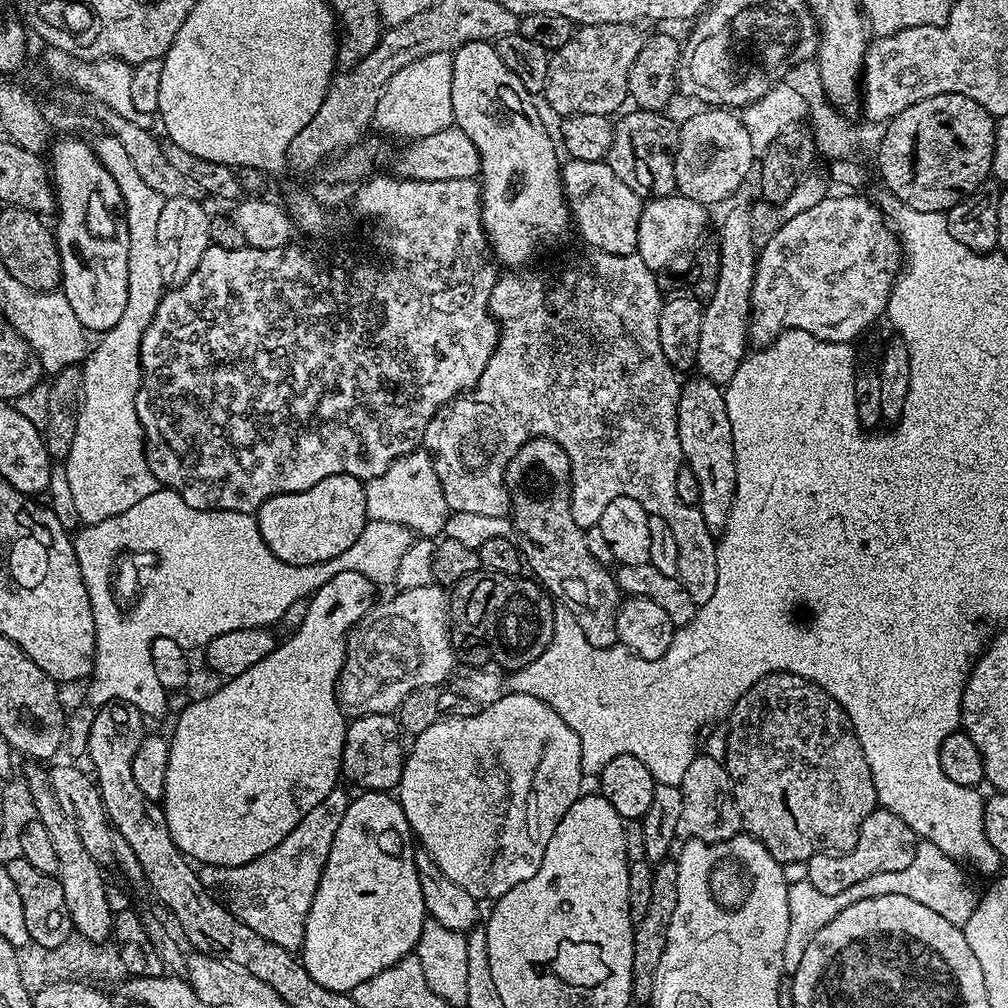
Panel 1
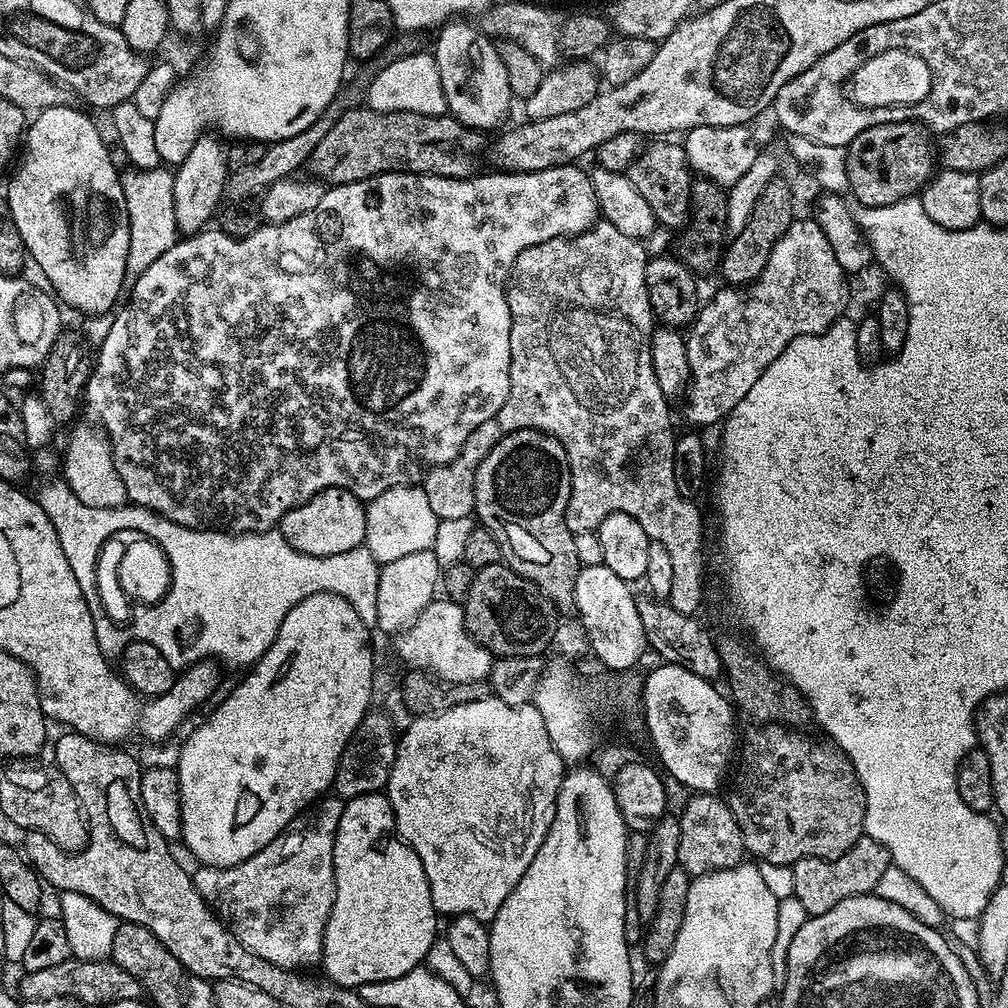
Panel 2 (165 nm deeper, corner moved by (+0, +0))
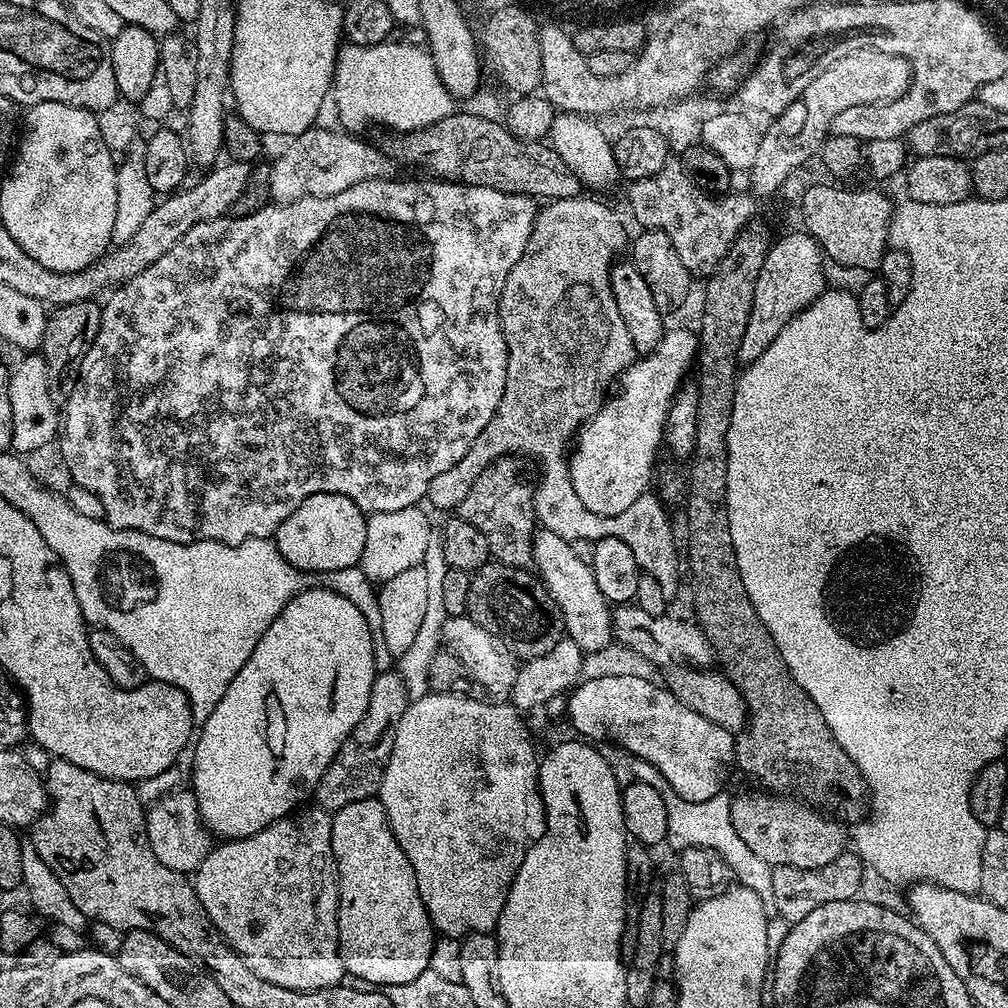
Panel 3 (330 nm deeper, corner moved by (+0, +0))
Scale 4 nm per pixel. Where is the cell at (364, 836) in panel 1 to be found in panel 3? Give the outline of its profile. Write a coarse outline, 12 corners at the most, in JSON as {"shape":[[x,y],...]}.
{"shape":[[379,798],[332,817],[338,942],[368,986],[429,971],[432,920]]}

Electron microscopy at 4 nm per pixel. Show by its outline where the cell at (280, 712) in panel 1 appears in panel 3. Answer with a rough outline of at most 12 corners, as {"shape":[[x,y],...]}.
{"shape":[[308,586],[194,740],[241,840],[315,793],[376,673],[354,602]]}

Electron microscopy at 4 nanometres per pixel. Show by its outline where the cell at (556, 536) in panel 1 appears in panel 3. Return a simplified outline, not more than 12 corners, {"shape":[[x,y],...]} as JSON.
{"shape":[[515,455],[470,486],[458,516],[501,564],[528,568],[538,504]]}

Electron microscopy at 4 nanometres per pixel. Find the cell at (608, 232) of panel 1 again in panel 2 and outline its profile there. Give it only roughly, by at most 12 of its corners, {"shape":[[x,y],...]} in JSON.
{"shape":[[570,163],[177,239],[95,353],[127,499],[271,532],[458,458]]}

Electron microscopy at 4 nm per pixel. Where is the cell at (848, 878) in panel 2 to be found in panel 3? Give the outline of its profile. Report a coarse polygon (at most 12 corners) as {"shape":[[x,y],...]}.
{"shape":[[864,861],[821,868],[777,864],[775,915],[797,924],[826,902],[857,899]]}

